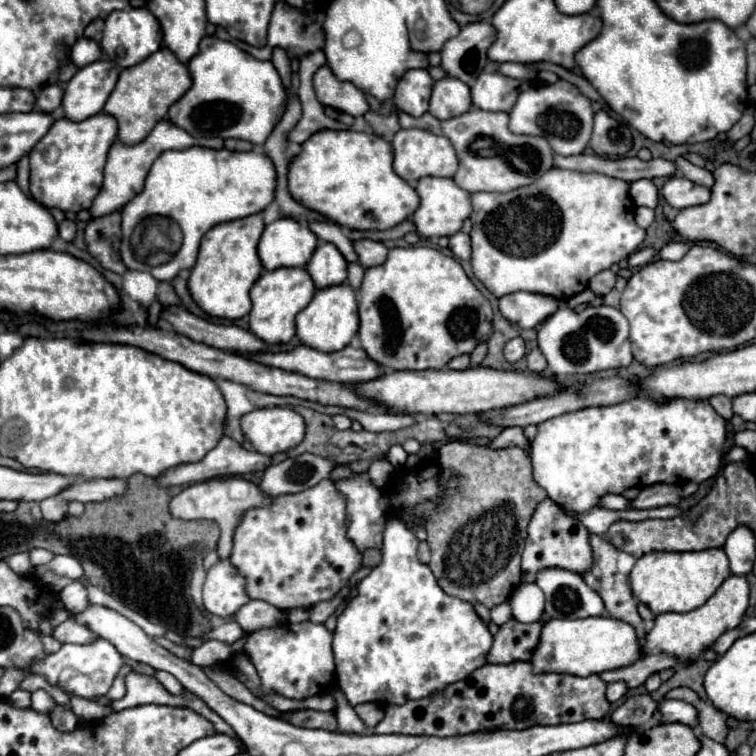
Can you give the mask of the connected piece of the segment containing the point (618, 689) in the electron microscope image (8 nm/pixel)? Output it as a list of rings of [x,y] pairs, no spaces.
[[[618,680],[618,682],[610,682],[610,684],[608,684],[608,692],[606,692],[606,696],[608,696],[610,702],[616,702],[616,700],[620,700],[620,698],[624,696],[626,690],[628,690],[628,684],[626,684],[626,682],[622,682],[622,680]]]

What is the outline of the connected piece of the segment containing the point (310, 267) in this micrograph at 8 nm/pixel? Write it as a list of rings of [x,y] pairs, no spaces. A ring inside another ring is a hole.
[[[320,244],[306,264],[308,274],[314,280],[314,286],[320,288],[330,288],[338,286],[346,280],[346,260],[340,254],[340,250],[334,244]]]

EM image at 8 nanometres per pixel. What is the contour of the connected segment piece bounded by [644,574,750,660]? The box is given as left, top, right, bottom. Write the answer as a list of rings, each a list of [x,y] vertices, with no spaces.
[[[732,574],[722,582],[722,586],[716,590],[716,594],[710,596],[706,600],[706,604],[702,604],[700,608],[684,612],[684,614],[678,614],[678,612],[658,614],[654,620],[654,628],[648,632],[648,636],[644,640],[644,652],[660,650],[660,652],[672,654],[680,660],[696,658],[704,648],[714,644],[718,636],[736,628],[742,622],[744,612],[748,608],[748,594],[750,594],[750,588],[748,588],[746,578]]]

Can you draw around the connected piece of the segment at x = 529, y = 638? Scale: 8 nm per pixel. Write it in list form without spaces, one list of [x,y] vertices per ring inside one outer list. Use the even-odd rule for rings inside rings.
[[[510,618],[506,624],[500,626],[498,634],[494,636],[494,644],[488,652],[490,664],[510,664],[516,660],[530,660],[534,648],[538,646],[540,630],[544,622],[532,622],[522,624],[514,618]]]

